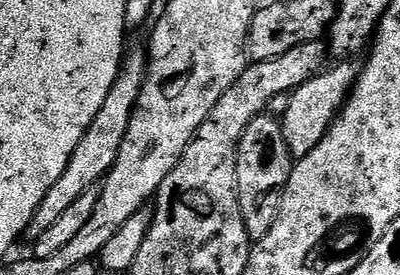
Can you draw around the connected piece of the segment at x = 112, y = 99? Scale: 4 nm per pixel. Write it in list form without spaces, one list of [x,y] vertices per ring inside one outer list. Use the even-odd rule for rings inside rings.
[[[128,49],[124,53],[119,75],[113,88],[109,88],[109,96],[105,96],[105,104],[101,104],[101,112],[97,112],[93,124],[89,124],[89,132],[85,132],[85,136],[81,136],[81,144],[77,144],[73,156],[69,156],[69,164],[65,164],[65,172],[61,172],[57,184],[53,184],[53,188],[49,188],[45,200],[41,200],[37,212],[33,212],[33,220],[29,220],[25,235],[28,243],[35,243],[41,236],[41,232],[46,232],[82,194],[89,192],[89,188],[99,186],[113,168],[113,164],[117,160],[117,152],[121,152],[125,132],[129,132],[129,120],[133,116],[135,105],[147,79],[148,57],[146,49]]]

